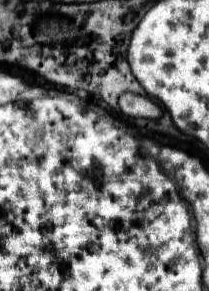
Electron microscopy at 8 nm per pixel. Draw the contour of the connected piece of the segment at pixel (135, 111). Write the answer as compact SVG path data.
M125 92L123 96L119 96L119 108L129 118L153 118L155 120L161 116L161 108L155 102L151 102L147 96L139 96L131 92Z

